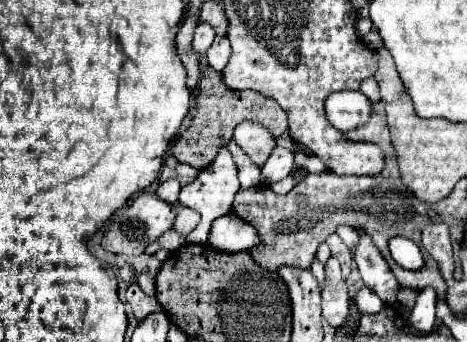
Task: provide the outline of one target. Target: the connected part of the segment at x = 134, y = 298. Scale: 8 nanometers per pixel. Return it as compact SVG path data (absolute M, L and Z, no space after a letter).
M130 284L128 286L128 290L126 290L126 302L132 306L132 312L134 312L134 316L136 316L138 322L142 322L152 312L160 312L162 310L162 306L158 304L156 296L144 294L138 284Z

